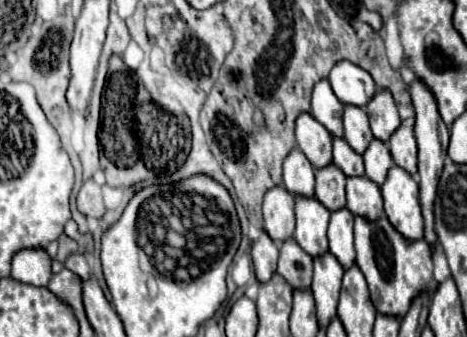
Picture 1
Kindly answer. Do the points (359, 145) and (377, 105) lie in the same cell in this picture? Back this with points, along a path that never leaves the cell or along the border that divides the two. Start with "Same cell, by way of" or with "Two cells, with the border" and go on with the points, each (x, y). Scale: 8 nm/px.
Two cells, with the border (364, 107), (365, 113), (367, 113), (370, 121), (370, 128), (372, 134), (374, 136)

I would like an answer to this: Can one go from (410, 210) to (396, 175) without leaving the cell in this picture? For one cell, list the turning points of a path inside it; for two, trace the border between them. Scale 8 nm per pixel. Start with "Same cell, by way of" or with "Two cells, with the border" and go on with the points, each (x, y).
Same cell, by way of (397, 202)

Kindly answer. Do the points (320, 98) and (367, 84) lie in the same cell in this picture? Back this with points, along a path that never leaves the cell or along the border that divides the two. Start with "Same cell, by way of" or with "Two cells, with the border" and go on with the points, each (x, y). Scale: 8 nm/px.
Two cells, with the border (328, 78), (329, 83), (331, 84), (333, 91), (335, 92), (335, 95), (344, 103), (344, 105)

